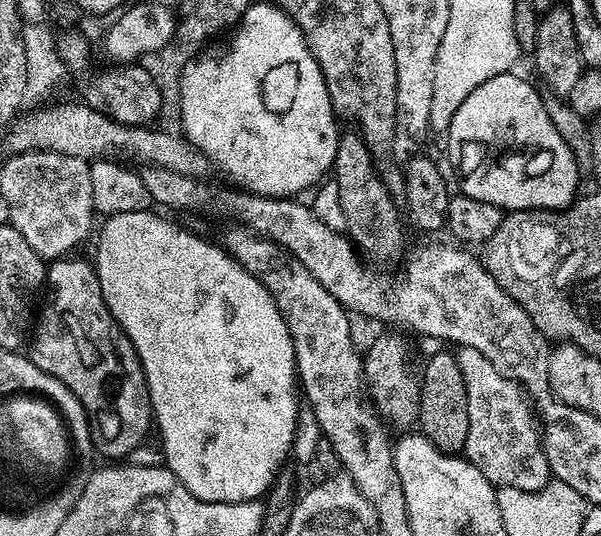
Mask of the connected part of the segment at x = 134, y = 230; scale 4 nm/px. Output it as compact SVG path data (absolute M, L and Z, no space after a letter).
M153 209L144 211L120 212L119 214L111 214L105 219L106 222L97 231L98 234L98 251L92 257L92 265L100 280L100 292L104 296L104 304L110 309L110 315L118 322L118 326L126 335L130 337L130 343L136 348L138 359L142 365L142 371L146 376L146 387L150 393L150 408L152 411L153 421L156 423L156 434L160 439L162 453L166 455L166 466L180 480L180 484L184 484L184 488L188 488L188 492L192 492L192 496L196 496L205 502L252 502L261 499L273 487L276 479L279 477L282 465L286 462L286 457L291 457L294 449L294 433L298 428L298 411L300 409L300 383L298 381L298 365L296 364L296 356L294 355L294 345L292 344L292 336L288 332L288 324L284 324L284 316L280 316L280 308L276 304L276 300L268 292L268 288L264 288L264 284L252 272L248 272L248 268L244 268L230 253L221 245L209 242L206 238L201 238L198 234L193 234L190 230L185 230L182 226L177 226L174 222L169 222L166 218L154 214Z

